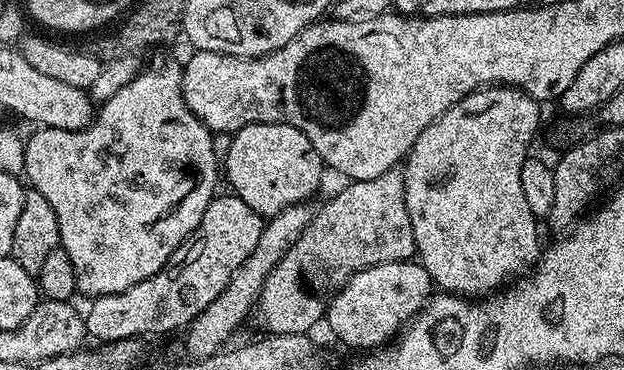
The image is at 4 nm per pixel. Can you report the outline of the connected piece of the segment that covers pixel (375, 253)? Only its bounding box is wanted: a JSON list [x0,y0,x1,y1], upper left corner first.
[255,168,415,334]

